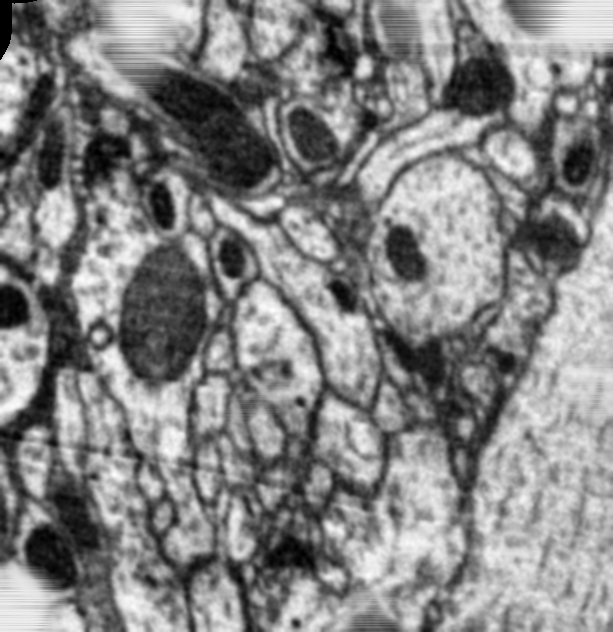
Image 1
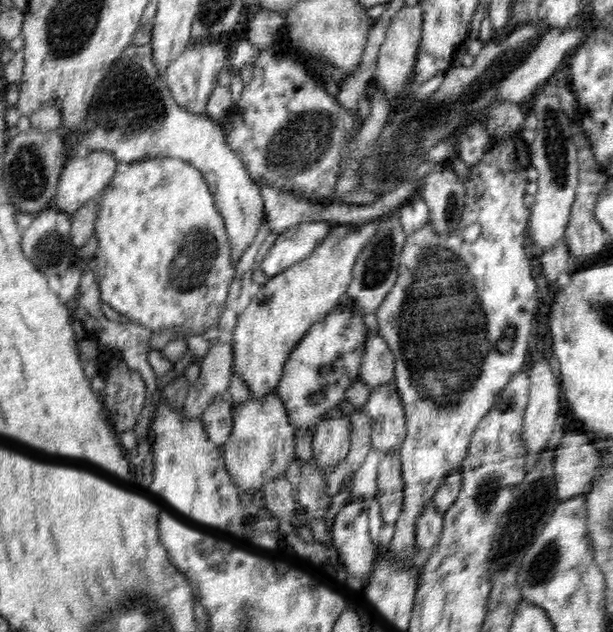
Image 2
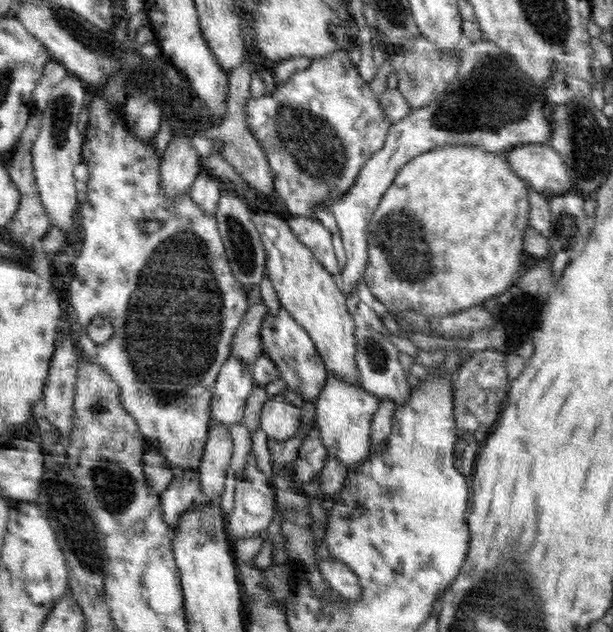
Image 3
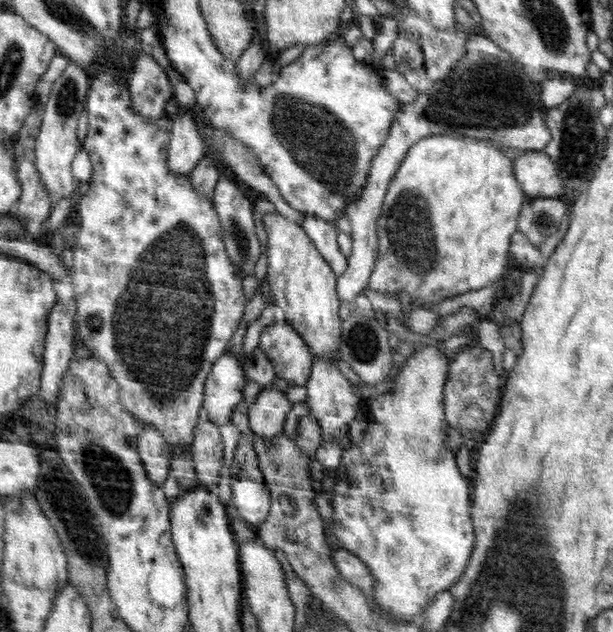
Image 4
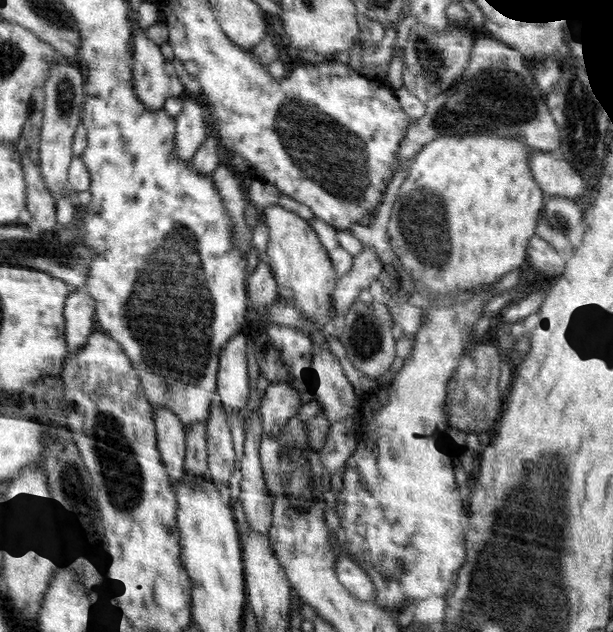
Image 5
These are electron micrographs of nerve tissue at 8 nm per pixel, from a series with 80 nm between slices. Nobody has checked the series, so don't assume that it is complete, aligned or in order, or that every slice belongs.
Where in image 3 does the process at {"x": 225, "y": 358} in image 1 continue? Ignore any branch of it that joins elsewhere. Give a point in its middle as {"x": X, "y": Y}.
{"x": 247, "y": 345}

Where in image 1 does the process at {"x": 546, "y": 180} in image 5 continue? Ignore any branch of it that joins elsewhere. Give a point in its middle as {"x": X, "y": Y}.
{"x": 515, "y": 157}

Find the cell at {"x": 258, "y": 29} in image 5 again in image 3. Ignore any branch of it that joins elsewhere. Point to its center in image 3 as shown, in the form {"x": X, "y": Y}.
{"x": 222, "y": 30}

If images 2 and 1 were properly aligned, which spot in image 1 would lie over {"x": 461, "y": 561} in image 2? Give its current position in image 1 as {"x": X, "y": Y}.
{"x": 134, "y": 546}

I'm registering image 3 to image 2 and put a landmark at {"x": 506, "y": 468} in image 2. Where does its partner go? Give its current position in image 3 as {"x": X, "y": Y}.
{"x": 98, "y": 469}

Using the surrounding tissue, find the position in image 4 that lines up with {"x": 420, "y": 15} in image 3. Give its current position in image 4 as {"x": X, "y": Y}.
{"x": 414, "y": 0}

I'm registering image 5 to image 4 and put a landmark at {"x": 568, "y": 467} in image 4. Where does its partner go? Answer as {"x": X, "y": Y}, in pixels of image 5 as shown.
{"x": 567, "y": 474}

